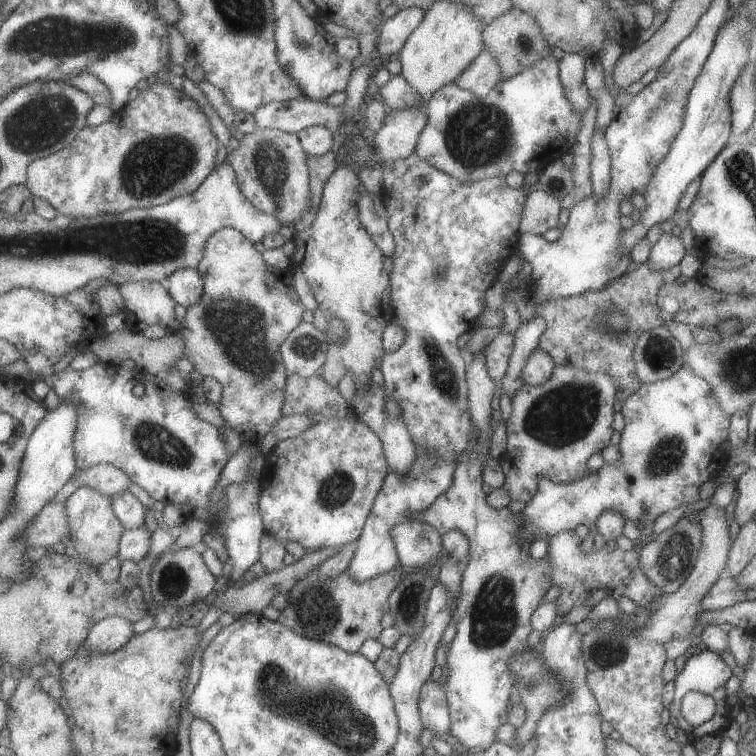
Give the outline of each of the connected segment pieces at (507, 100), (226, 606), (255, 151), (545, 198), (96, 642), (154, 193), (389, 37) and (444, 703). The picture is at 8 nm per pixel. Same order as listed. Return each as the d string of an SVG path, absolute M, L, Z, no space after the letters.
M552 55L519 76L499 81L485 98L461 88L457 81L449 83L435 92L428 102L427 111L429 120L420 136L417 154L464 183L505 178L511 172L521 172L526 176L529 172L542 171L555 159L570 155L581 124L579 113L567 100L565 89L557 78L557 62Z
M327 547L312 553L306 553L295 564L286 565L281 570L276 570L275 572L268 571L265 575L243 585L243 588L230 584L226 591L220 591L214 601L208 604L210 607L219 608L223 613L233 613L238 617L245 613L263 614L263 610L269 604L272 604L273 599L278 594L285 594L293 590L299 582L304 580L305 576L309 576L313 570L317 569L323 562L327 562L328 558L331 558L338 552L338 547Z
M260 127L256 131L238 135L240 145L236 150L231 150L227 155L227 161L238 173L238 182L242 191L246 194L247 198L261 211L279 218L282 225L292 224L294 225L304 214L311 208L311 180L310 180L310 168L308 166L308 156L306 149L303 148L302 141L299 138L298 133L288 133L284 130L274 128Z
M533 190L527 199L526 211L523 212L522 234L543 236L547 230L559 229L557 216L561 212L559 200L545 191Z
M113 615L98 622L85 640L84 645L99 654L111 654L125 646L135 635L135 626L128 617Z
M157 81L154 85L149 83L136 99L117 111L113 120L85 127L73 144L31 164L26 186L33 197L47 200L60 214L80 219L150 209L197 191L218 167L217 152L221 146L199 104L173 84Z
M408 8L399 12L381 24L378 51L383 58L398 57L411 34L423 24L426 12L421 8Z
M429 678L420 694L420 712L425 728L430 729L438 739L445 739L451 732L451 711L448 692L441 680Z

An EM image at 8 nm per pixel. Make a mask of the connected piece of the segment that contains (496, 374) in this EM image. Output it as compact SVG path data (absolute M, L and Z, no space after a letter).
M498 334L491 346L485 349L487 358L487 368L491 378L495 380L498 387L501 386L503 379L507 376L507 369L514 350L516 336L513 334Z

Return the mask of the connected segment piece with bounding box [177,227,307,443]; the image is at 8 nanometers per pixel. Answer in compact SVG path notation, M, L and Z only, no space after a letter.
M225 227L223 230L216 232L207 243L206 255L203 257L202 263L198 266L199 272L203 275L204 280L204 295L201 302L193 308L188 308L184 319L180 323L180 328L177 330L183 336L185 342L185 358L188 359L195 366L195 369L203 376L211 376L215 378L222 385L222 398L218 405L221 411L221 419L227 420L229 425L235 429L239 434L245 436L247 442L258 443L264 438L265 434L272 432L275 424L279 424L279 420L285 416L283 406L286 403L286 388L289 372L281 352L282 344L286 342L290 334L293 333L297 326L303 322L303 314L305 314L305 304L299 298L299 294L295 292L293 286L285 284L282 280L281 272L269 266L265 262L264 254L255 248L255 243L249 240L243 232L239 229Z

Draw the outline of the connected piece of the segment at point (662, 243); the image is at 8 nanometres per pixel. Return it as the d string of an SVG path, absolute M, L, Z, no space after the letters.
M662 233L659 239L650 247L647 264L649 268L666 272L679 263L686 251L683 249L681 239L672 233Z

